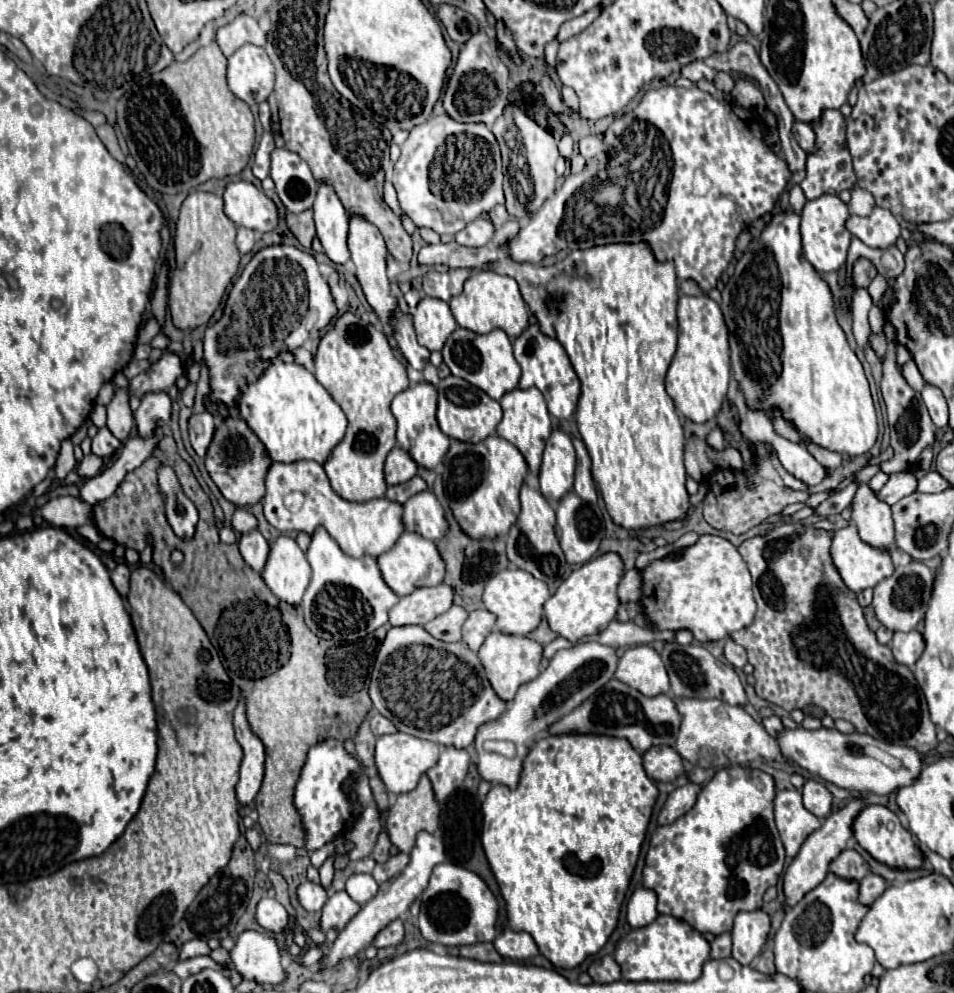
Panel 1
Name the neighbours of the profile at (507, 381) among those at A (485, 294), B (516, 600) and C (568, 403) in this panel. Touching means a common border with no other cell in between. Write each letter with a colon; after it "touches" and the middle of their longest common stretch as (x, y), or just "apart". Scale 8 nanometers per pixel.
A: touches (487, 332)
B: apart
C: touches (516, 362)

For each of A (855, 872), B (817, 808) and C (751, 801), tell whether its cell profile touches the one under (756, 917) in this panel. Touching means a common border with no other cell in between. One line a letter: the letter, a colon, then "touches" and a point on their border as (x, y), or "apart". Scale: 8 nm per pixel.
A: apart
B: apart
C: touches (739, 912)

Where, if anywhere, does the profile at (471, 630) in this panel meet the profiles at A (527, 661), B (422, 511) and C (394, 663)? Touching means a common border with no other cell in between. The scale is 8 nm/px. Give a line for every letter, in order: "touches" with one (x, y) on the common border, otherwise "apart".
A: touches (485, 638)
B: apart
C: touches (468, 646)

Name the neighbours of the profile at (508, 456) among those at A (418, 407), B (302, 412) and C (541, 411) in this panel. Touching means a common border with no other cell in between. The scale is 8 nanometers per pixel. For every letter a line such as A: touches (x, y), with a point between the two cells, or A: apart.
A: touches (446, 452)
B: apart
C: touches (516, 448)

